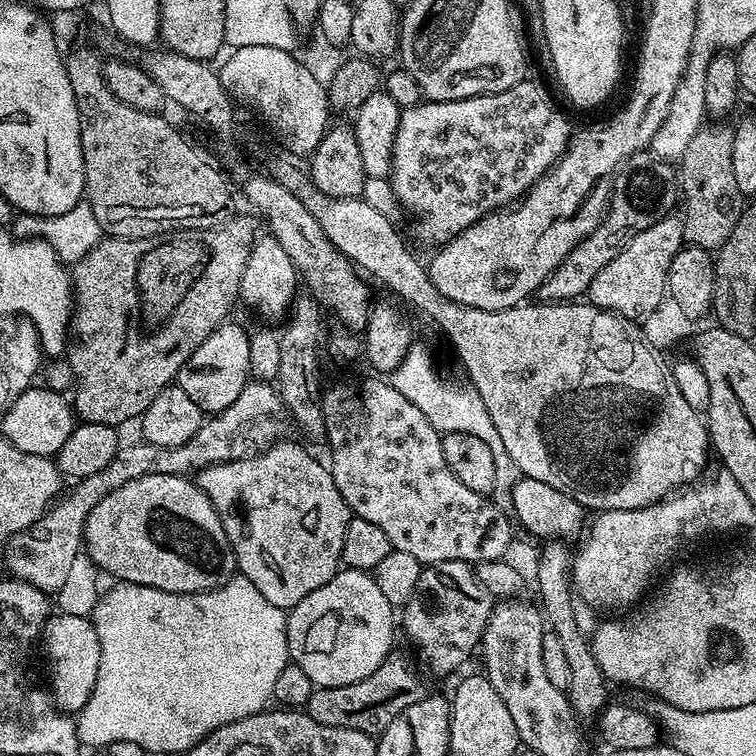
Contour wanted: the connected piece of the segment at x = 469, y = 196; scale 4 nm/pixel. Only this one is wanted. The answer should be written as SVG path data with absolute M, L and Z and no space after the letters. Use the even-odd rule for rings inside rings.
M531 78L518 81L510 90L502 90L494 94L485 96L475 96L474 98L462 98L461 100L428 100L403 109L398 122L398 134L394 138L394 150L392 151L392 171L390 173L390 187L398 198L398 202L408 211L416 212L416 236L424 244L439 246L448 243L462 230L474 226L483 216L489 216L492 212L499 212L500 209L509 207L529 192L548 173L549 168L564 155L568 148L568 142L573 135L574 128L568 125L568 120L556 109L554 101L548 97L548 92L540 84L535 84Z

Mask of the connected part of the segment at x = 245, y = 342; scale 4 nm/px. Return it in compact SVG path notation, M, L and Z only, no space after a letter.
M225 322L215 328L206 338L206 342L202 342L202 346L198 346L194 354L190 354L175 379L179 388L186 390L188 397L205 414L219 414L227 410L234 398L238 398L238 394L242 394L244 387L250 383L252 342L247 331L244 333L238 325L232 323Z

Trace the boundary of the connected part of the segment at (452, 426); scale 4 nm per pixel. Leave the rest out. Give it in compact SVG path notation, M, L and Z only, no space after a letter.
M420 342L413 343L406 358L402 360L402 366L398 366L390 373L390 382L394 390L398 390L398 394L403 394L408 401L414 402L414 406L418 406L418 410L422 410L422 414L426 414L426 422L430 422L430 426L434 426L436 432L443 433L447 428L450 432L474 434L474 438L482 438L482 442L490 446L490 454L494 454L494 486L496 487L494 499L501 506L511 505L512 487L522 477L518 466L514 466L514 458L506 454L506 446L486 410L486 402L482 402L482 398L471 383L459 384L456 380L447 380L436 369L431 350Z

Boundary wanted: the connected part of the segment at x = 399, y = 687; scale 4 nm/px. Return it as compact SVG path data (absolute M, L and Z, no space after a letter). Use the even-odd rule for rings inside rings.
M399 650L389 652L388 657L370 674L370 678L362 678L362 682L354 682L350 686L334 686L333 688L313 687L306 705L306 711L314 722L322 722L322 726L338 726L346 730L362 730L366 735L376 738L381 732L406 710L406 706L414 706L426 695L426 688L416 673L417 665Z

